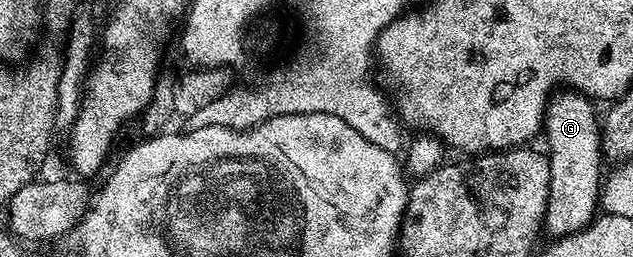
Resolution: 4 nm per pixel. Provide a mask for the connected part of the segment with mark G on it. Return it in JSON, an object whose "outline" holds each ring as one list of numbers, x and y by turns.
{"outline":[[562,89,550,96,546,105,544,120,544,136,550,146,550,196,546,206,544,220,545,234,550,237,565,237,583,231,594,222,600,211,600,188,604,182,604,171,598,168,604,153,602,151,602,136,600,134,600,115,594,112,595,104,585,95,579,95,577,90]]}

